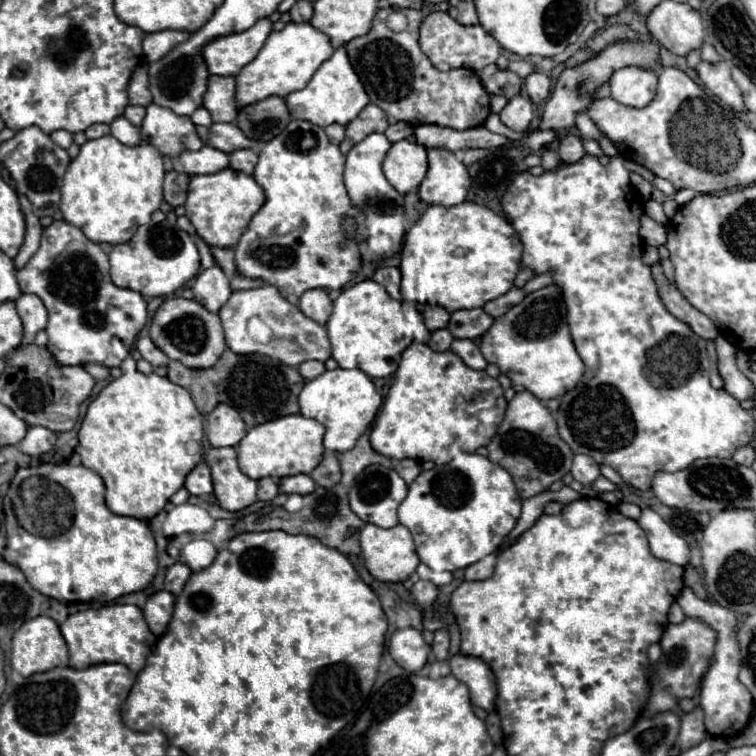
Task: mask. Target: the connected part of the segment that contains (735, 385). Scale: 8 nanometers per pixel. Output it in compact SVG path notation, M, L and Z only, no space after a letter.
M717 337L715 347L717 347L717 355L719 355L719 375L723 379L723 389L729 395L733 395L737 401L751 399L755 395L755 387L737 369L737 365L735 365L735 347L725 337Z

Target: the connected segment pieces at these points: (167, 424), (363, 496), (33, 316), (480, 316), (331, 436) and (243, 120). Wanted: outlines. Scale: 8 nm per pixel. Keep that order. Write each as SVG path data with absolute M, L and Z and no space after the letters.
M135 371L113 379L99 391L99 395L87 407L87 415L77 437L79 443L75 452L79 454L81 463L101 475L105 481L107 507L117 515L129 515L147 521L165 507L169 497L183 487L185 477L201 461L201 457L187 453L185 443L189 439L203 439L203 415L197 411L191 395L181 385L175 385L157 373L145 375Z
M371 465L367 467L353 483L351 491L349 491L349 503L353 513L363 519L365 523L373 523L377 527L389 529L395 527L397 521L397 507L401 505L401 501L407 497L407 485L405 481L399 477L399 473L391 467L383 467L383 465Z
M21 295L15 301L15 305L17 305L17 313L23 321L23 329L25 329L23 343L33 343L35 333L45 329L45 325L47 325L47 309L37 295Z
M469 309L469 311L455 311L451 313L449 331L453 337L459 339L479 339L493 323L493 317L489 317L483 309Z
M333 369L325 371L323 375L311 379L305 383L303 391L299 393L299 405L303 417L313 417L321 425L325 425L325 437L323 445L329 451L349 451L355 447L357 439L365 433L365 429L375 419L383 399L375 391L373 381L361 371L361 369Z
M267 97L255 105L247 105L239 111L239 129L255 141L269 141L277 137L291 121L287 103L283 97Z

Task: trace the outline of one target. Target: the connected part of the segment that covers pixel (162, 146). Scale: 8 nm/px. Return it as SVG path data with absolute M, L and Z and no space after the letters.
M147 105L147 115L141 125L141 139L155 145L167 157L179 157L183 151L197 151L203 147L195 125L189 117L179 117L161 105Z

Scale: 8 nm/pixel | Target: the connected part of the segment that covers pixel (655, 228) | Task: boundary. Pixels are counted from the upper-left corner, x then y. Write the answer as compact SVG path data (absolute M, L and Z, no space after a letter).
M643 215L641 217L641 229L639 229L641 239L645 241L645 245L653 245L653 247L661 247L667 241L667 229L665 225L655 223L651 217Z

